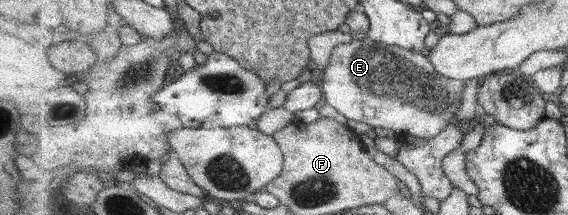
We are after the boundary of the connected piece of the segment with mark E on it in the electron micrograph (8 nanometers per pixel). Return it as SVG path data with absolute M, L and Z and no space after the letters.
M368 36L362 40L354 40L349 44L337 46L333 50L331 63L320 74L320 83L326 103L342 114L348 122L355 121L367 124L371 129L389 129L400 136L407 133L424 140L438 136L457 118L461 105L461 97L465 91L465 82L455 78L447 78L433 67L428 51L415 53L403 48L379 44Z

